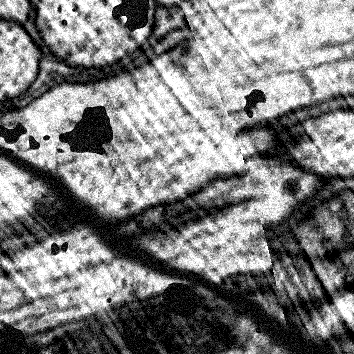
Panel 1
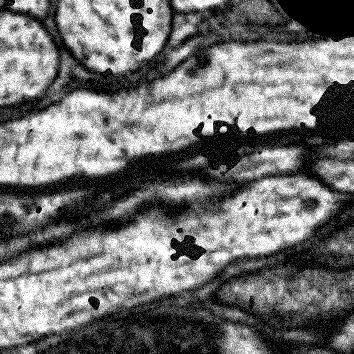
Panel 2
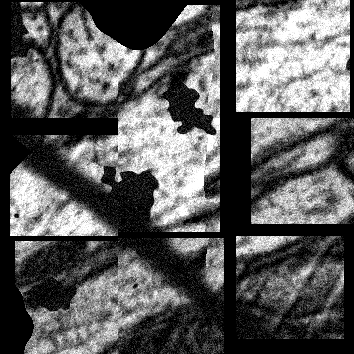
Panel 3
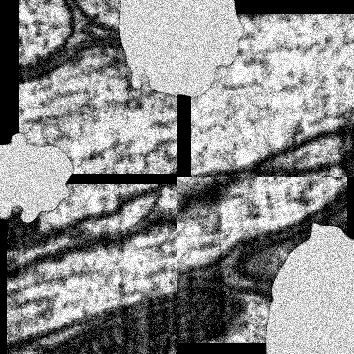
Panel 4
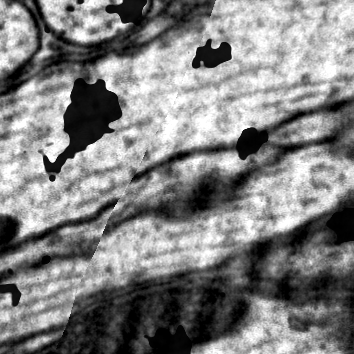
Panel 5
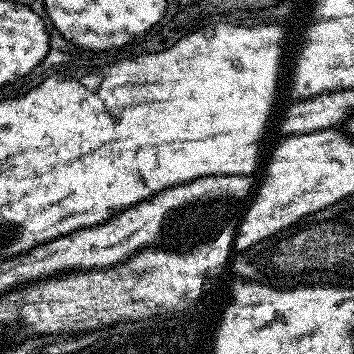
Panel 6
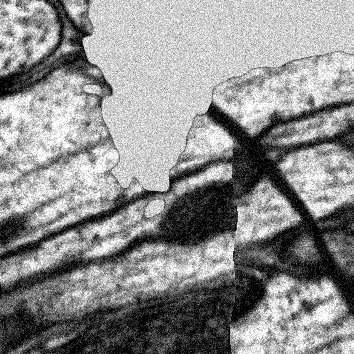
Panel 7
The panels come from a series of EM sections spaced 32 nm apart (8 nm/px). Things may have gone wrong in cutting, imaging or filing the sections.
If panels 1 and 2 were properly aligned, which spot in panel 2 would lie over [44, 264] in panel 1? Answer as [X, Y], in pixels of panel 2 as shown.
[25, 275]

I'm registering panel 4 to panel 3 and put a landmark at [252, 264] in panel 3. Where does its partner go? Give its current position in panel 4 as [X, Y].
[256, 240]

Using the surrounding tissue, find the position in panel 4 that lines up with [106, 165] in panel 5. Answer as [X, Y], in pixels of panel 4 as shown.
[140, 149]

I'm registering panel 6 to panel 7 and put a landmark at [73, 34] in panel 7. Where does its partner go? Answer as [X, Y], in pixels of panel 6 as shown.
[63, 45]

